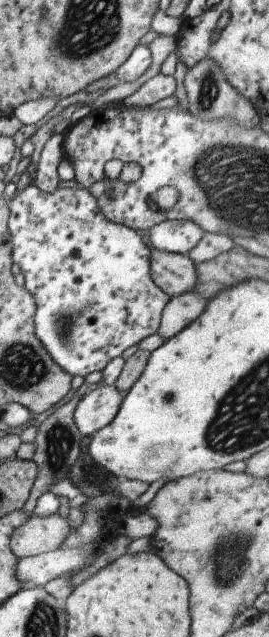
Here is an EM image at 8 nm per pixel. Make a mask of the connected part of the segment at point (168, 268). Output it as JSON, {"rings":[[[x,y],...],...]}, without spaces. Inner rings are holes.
{"rings":[[[147,245],[147,249],[151,281],[167,293],[168,298],[189,292],[195,285],[195,266],[188,255],[159,251],[151,245]]]}

